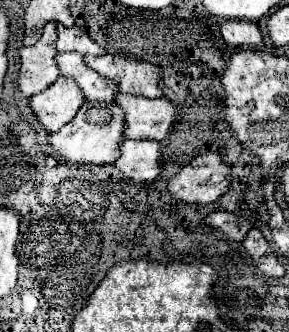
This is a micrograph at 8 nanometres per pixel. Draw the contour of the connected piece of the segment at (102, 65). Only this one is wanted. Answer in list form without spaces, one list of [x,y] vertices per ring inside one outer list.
[[[87,55],[85,59],[87,67],[97,71],[99,75],[115,79],[115,85],[119,85],[119,93],[161,97],[159,81],[163,73],[155,65],[123,55],[101,55],[101,57]]]

